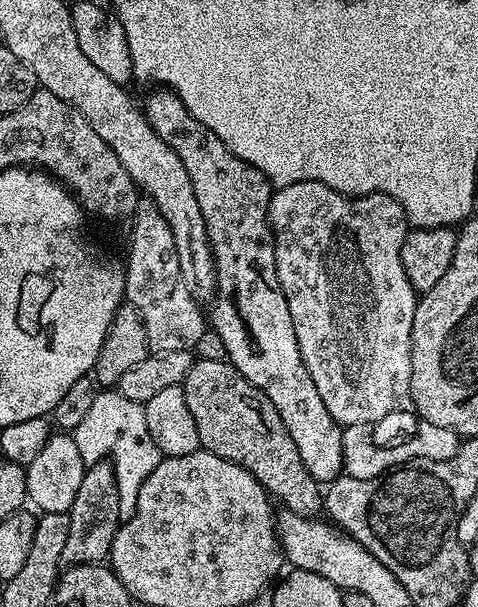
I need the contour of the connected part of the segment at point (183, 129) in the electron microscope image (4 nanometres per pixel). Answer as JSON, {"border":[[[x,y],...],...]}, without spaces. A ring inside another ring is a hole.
{"border":[[[156,88],[152,95],[142,102],[142,113],[158,132],[162,140],[186,164],[186,172],[190,172],[190,184],[194,184],[194,196],[198,196],[198,208],[202,208],[202,220],[206,220],[206,236],[212,245],[212,259],[216,261],[216,292],[211,299],[210,326],[222,336],[225,344],[227,361],[250,384],[257,386],[278,408],[282,416],[282,424],[286,424],[290,440],[298,448],[298,456],[302,456],[302,464],[306,464],[306,472],[314,476],[321,484],[333,482],[341,477],[344,460],[342,458],[342,436],[344,427],[326,412],[326,404],[322,404],[322,396],[318,396],[318,388],[314,388],[314,380],[310,380],[308,366],[302,360],[302,352],[298,348],[298,340],[294,336],[294,320],[290,320],[290,308],[286,304],[286,296],[278,284],[276,257],[274,256],[274,240],[272,226],[268,223],[268,205],[274,193],[274,187],[268,178],[246,160],[238,160],[202,120],[194,120],[182,104],[179,96],[170,88]]]}

